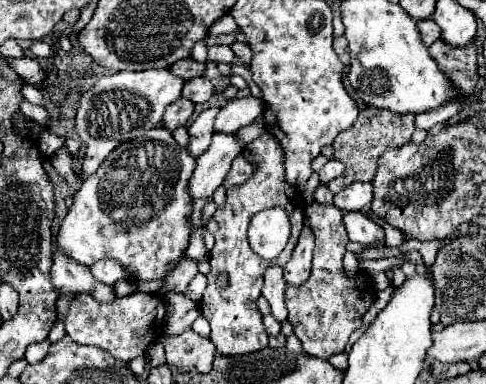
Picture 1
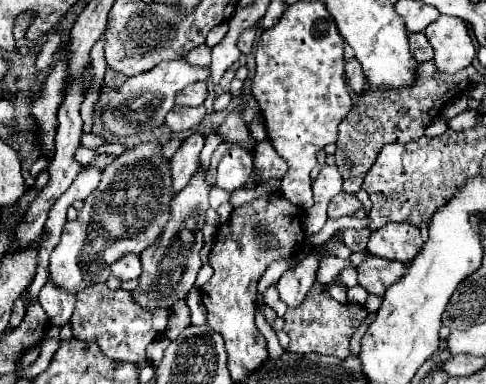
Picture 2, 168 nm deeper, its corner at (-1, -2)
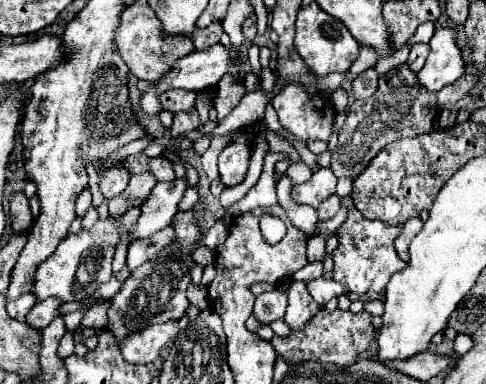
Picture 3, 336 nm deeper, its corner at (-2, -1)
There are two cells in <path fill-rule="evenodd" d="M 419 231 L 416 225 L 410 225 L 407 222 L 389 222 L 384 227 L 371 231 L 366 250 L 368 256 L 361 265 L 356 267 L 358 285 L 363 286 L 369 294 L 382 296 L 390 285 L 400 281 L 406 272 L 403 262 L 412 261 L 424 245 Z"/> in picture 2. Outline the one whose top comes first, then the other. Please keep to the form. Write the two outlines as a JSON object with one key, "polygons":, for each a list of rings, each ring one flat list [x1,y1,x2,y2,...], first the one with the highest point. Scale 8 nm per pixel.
{"polygons":[[[389,222,384,227,371,231,367,252,383,259,410,262,424,245,420,229,416,225]],[[370,255,356,267,358,282,369,294,382,296,387,288,401,280,406,269,403,262,383,259]]]}

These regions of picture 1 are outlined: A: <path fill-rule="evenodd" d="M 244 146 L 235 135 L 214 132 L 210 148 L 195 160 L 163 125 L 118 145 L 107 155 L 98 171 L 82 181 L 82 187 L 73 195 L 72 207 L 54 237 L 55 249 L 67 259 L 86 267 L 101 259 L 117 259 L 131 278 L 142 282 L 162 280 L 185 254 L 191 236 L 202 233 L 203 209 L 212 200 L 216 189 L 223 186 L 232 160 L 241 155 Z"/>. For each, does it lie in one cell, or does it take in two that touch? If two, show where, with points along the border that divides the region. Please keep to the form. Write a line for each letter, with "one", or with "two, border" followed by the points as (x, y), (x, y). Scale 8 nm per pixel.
A: two, border (195, 160), (187, 182), (187, 193), (192, 208), (186, 217), (191, 235)

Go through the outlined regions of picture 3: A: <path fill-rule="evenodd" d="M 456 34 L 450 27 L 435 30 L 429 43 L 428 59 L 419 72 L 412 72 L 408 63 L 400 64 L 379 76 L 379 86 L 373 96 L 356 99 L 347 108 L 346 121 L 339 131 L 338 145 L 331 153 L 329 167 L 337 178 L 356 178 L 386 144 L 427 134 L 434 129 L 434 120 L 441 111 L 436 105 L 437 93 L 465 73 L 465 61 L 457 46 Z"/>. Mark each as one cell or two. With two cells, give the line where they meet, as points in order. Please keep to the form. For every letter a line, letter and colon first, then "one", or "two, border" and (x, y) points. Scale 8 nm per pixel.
A: two, border (417, 73), (416, 78), (419, 83), (435, 95)

